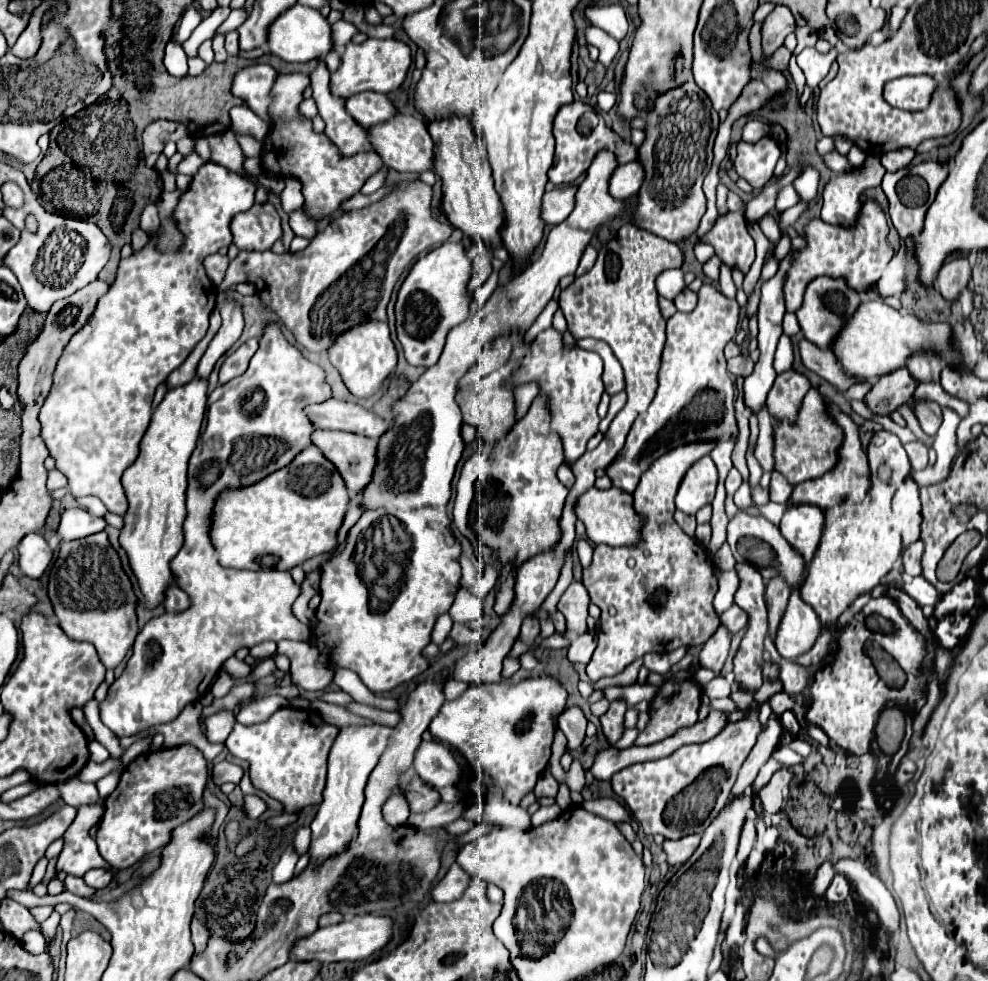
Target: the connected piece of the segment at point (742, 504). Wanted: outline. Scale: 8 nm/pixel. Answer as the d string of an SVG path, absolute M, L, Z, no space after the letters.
M744 482L736 491L733 501L739 509L744 509L753 504L750 487L747 483Z

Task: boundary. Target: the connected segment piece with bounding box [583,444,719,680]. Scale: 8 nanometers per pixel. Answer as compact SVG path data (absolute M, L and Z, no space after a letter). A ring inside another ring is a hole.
M687 444L679 448L671 448L671 452L663 454L647 472L643 472L637 490L633 492L633 506L645 518L643 526L643 542L635 548L611 548L599 544L593 552L591 568L583 570L583 586L587 588L591 602L601 608L599 632L597 632L597 648L593 652L591 662L587 664L587 674L591 680L599 680L605 676L621 674L633 660L643 658L649 652L667 654L679 646L701 646L705 644L717 630L719 618L713 610L713 596L717 592L717 578L713 576L713 560L707 556L707 550L699 546L691 536L687 536L673 518L675 512L675 492L685 476L685 472L703 456L709 454L715 444ZM657 590L665 592L665 602L653 604L651 598ZM615 608L615 614L609 612Z

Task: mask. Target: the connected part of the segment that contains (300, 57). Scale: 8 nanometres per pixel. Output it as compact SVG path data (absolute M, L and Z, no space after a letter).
M295 4L289 8L279 20L275 20L269 28L269 48L275 56L283 58L285 62L309 62L327 56L333 50L333 30L325 16L319 10Z

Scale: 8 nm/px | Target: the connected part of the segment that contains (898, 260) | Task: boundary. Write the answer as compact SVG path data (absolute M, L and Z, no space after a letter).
M903 250L893 256L893 260L887 264L883 276L877 282L879 296L899 296L905 290L905 254Z

